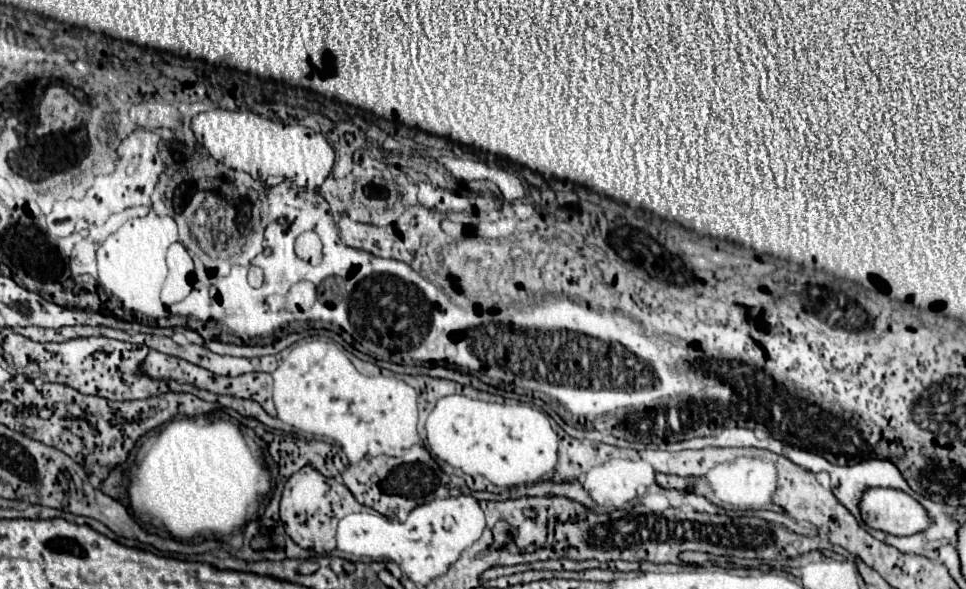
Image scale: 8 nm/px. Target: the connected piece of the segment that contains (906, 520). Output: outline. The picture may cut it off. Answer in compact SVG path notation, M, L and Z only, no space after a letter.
M871 488L863 494L861 516L867 526L895 536L913 536L931 526L927 510L909 494L893 488Z

